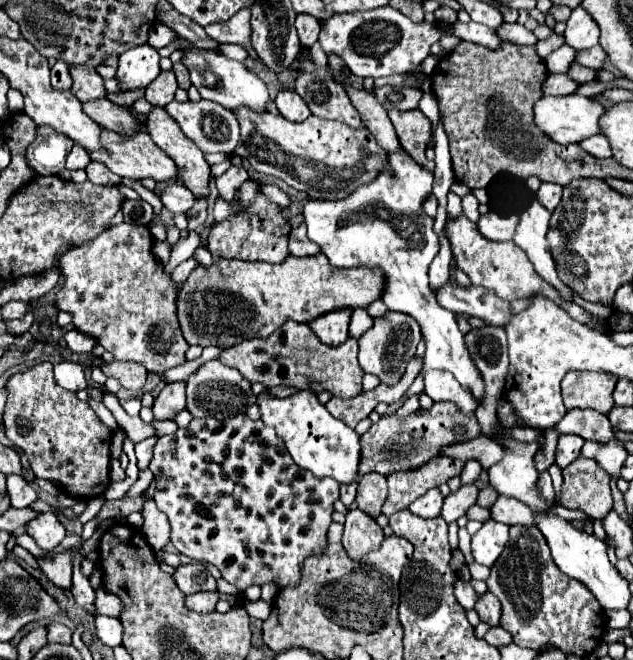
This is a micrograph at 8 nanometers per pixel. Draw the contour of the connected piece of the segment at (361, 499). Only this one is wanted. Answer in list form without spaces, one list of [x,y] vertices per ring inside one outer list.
[[[365,474],[359,478],[357,488],[359,510],[365,510],[369,516],[377,518],[381,514],[385,498],[387,498],[387,480],[383,474]]]

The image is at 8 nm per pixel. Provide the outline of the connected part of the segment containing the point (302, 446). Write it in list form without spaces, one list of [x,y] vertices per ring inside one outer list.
[[[263,390],[257,396],[257,406],[261,410],[261,420],[275,428],[277,436],[289,448],[295,464],[303,470],[309,470],[313,476],[335,478],[339,484],[349,484],[359,478],[359,436],[353,428],[333,418],[327,408],[317,400],[317,396],[309,390],[297,392],[287,398],[277,398],[269,390]]]

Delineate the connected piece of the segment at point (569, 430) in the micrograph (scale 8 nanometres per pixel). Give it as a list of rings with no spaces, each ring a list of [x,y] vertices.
[[[569,410],[561,422],[553,426],[559,434],[579,434],[583,440],[608,442],[617,440],[615,428],[605,414],[593,410]]]

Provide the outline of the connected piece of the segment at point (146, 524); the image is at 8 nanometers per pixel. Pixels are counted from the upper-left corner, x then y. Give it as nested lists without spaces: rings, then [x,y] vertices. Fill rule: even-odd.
[[[149,496],[143,498],[141,514],[143,514],[141,532],[143,532],[145,540],[149,542],[151,548],[161,550],[169,540],[169,520],[167,520],[167,516],[153,504],[153,498],[149,498]]]

